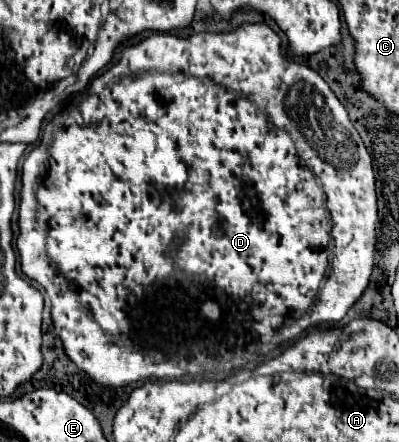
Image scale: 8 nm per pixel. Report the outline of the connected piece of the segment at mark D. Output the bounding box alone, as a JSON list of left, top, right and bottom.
[16,23,378,387]

